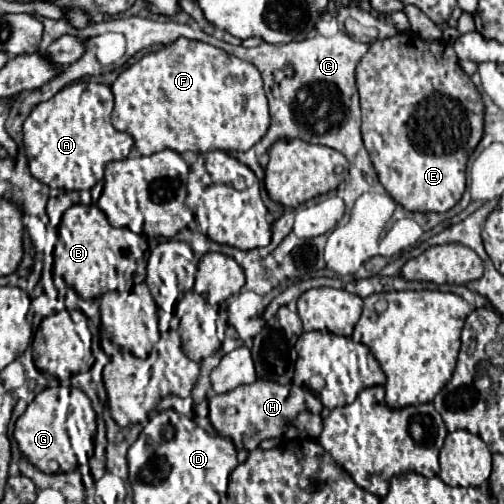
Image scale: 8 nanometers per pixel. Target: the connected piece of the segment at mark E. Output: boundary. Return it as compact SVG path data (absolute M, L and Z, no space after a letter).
M399 33L391 39L383 39L383 41L375 41L371 43L367 55L361 59L361 63L357 65L357 87L359 87L359 97L361 97L361 111L363 111L363 141L365 147L371 155L373 167L377 171L377 177L381 181L381 185L387 189L387 193L393 197L393 201L401 207L405 207L407 211L419 211L419 213L445 213L449 211L463 195L465 191L465 169L467 169L467 159L473 153L473 149L477 147L477 143L483 137L483 101L481 95L477 93L473 81L469 79L469 75L463 73L463 69L457 63L457 55L453 51L453 45L447 41L425 41L419 35L413 33Z

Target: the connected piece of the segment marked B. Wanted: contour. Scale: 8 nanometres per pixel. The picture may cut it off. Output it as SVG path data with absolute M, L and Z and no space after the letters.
M73 205L67 213L63 213L63 221L59 225L59 241L53 251L53 273L63 277L79 297L97 299L107 291L132 289L136 261L141 261L143 265L147 249L147 239L142 234L111 227L105 213L97 205Z

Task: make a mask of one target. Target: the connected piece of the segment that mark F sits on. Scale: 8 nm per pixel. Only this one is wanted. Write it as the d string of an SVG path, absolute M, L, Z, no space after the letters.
M177 39L157 53L145 55L115 79L111 91L115 97L111 123L117 131L133 137L141 155L151 155L163 149L173 149L177 153L205 153L215 149L249 151L269 129L269 107L261 73L251 63L201 41Z

